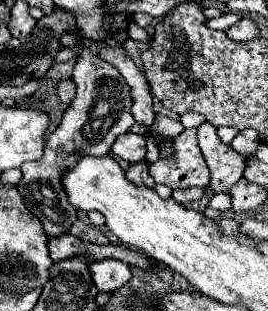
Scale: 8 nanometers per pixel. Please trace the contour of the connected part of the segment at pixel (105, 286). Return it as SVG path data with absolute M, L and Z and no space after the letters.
M121 260L93 262L89 264L89 274L99 292L115 292L131 280L131 268Z

